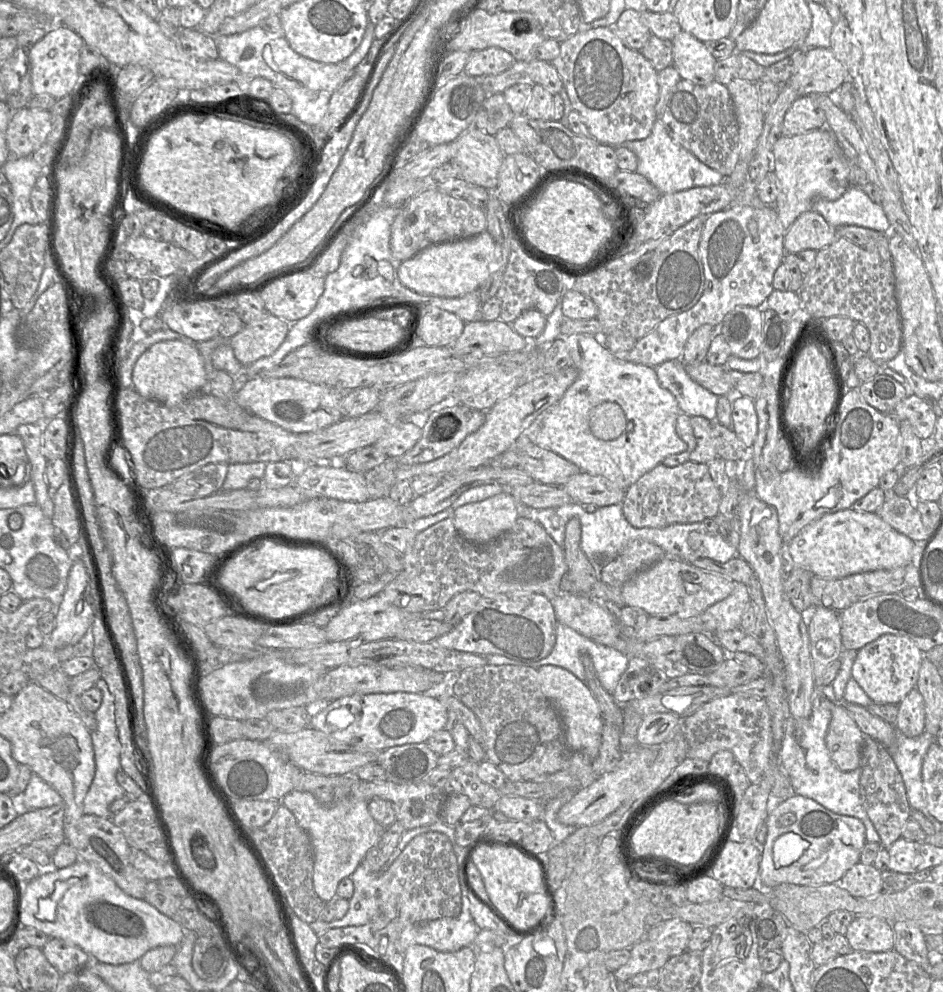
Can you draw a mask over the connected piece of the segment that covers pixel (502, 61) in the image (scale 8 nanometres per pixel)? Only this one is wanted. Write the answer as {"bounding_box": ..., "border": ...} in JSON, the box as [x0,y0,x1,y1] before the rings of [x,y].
{"bounding_box":[463,47,515,77],"border":[[[489,47],[471,52],[463,73],[472,77],[497,75],[508,70],[515,61],[508,51]]]}

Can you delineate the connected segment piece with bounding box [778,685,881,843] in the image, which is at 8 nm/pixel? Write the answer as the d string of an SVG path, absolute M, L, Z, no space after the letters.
M832 685L819 686L812 696L812 712L808 719L796 721L787 713L783 723L783 739L778 750L778 764L790 779L795 794L810 798L836 814L858 818L865 826L866 842L880 843L880 836L861 802L860 766L853 771L841 771L831 760L825 743L831 709L835 703L838 702Z

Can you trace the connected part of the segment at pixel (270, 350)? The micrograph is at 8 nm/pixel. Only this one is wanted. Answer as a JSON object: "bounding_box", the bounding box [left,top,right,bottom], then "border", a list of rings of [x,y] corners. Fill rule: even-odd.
{"bounding_box":[228,315,290,365],"border":[[[274,315],[244,327],[232,336],[228,343],[236,359],[242,365],[249,365],[273,354],[286,339],[290,324]]]}

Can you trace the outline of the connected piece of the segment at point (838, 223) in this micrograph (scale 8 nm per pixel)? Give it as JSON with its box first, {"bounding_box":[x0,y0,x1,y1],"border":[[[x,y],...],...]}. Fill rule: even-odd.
{"bounding_box":[811,186,891,234],"border":[[[849,186],[842,197],[835,201],[817,198],[811,210],[822,215],[836,229],[845,225],[853,225],[883,234],[890,234],[891,231],[882,206],[874,203],[860,187]]]}

